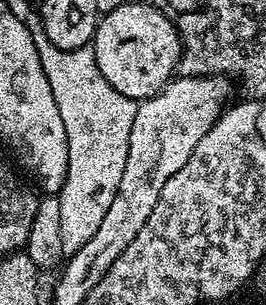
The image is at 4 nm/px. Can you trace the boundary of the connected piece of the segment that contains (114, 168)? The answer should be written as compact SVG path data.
M40 30L33 32L33 41L39 52L39 62L43 62L43 74L47 74L47 82L51 82L51 94L55 94L55 106L59 106L63 130L67 130L67 178L59 193L60 213L65 212L65 232L95 234L95 230L99 230L99 222L103 222L103 214L107 214L115 199L115 190L119 190L119 178L123 178L123 166L127 162L127 146L131 142L131 126L135 122L138 101L119 94L119 90L115 90L115 86L103 78L92 47L59 50L59 46L51 46L45 33Z

